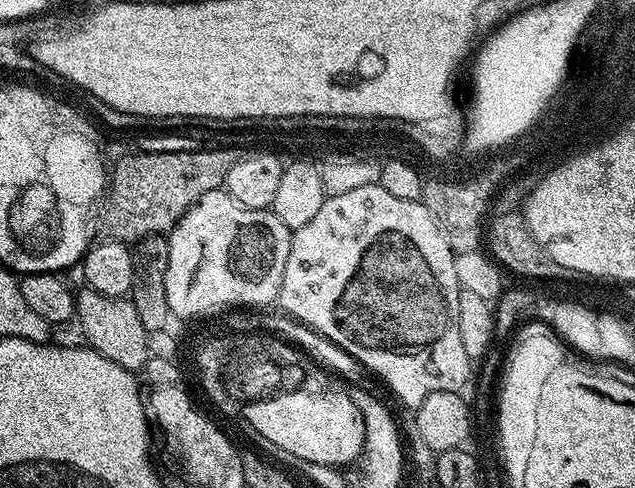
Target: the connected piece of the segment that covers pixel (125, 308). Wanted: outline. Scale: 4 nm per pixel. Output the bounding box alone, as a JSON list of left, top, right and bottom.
[75,289,150,369]

